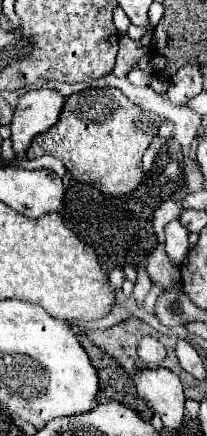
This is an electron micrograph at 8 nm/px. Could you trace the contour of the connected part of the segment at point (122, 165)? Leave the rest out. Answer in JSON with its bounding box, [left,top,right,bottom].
[27,88,161,196]

